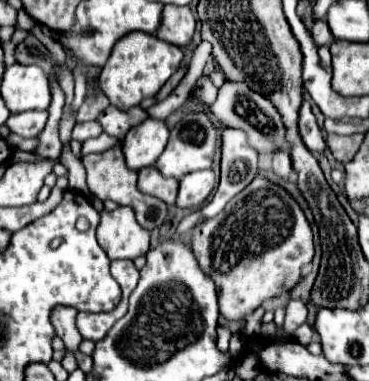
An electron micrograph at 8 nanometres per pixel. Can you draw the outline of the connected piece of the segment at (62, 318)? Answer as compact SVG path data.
M56 306L54 314L50 316L54 322L56 334L62 338L64 346L70 352L78 352L78 346L82 342L82 336L78 334L78 328L76 328L76 314L78 314L78 310L74 310L74 308Z

